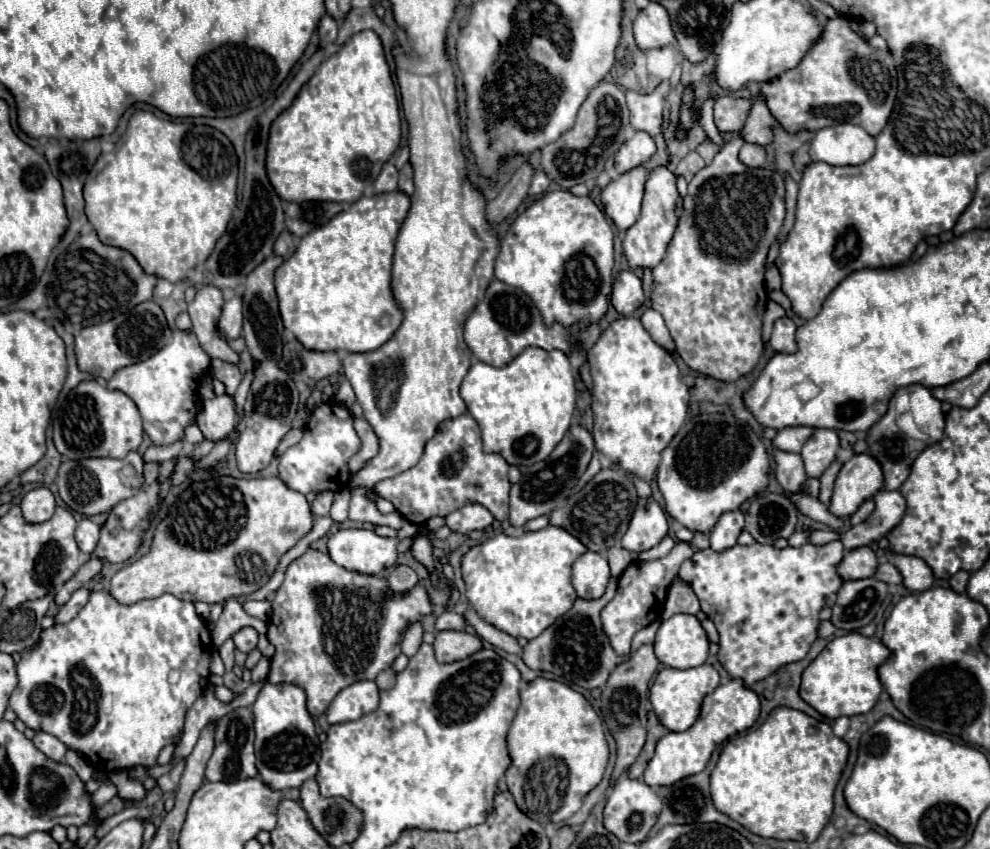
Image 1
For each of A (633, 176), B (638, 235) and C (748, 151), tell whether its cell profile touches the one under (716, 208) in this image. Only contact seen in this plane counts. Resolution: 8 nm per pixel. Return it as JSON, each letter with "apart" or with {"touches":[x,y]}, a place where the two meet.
{"A":"apart","B":{"touches":[672,235]},"C":{"touches":[745,163]}}

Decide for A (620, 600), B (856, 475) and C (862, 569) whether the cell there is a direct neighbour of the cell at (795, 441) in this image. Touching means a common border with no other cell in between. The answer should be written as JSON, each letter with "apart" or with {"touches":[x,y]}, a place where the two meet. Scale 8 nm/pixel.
{"A":"apart","B":"apart","C":"apart"}

